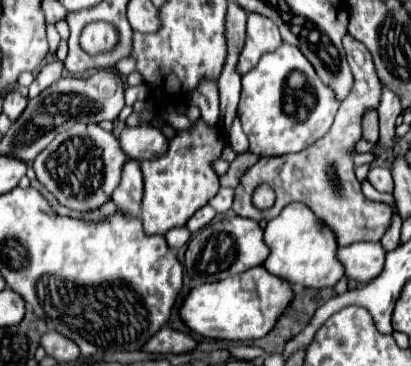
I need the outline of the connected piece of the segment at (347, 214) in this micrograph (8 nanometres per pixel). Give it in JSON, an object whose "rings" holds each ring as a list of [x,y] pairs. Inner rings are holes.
{"rings":[[[350,34],[344,38],[344,50],[348,54],[348,64],[352,66],[352,76],[354,76],[354,86],[350,94],[344,98],[336,120],[330,128],[330,134],[322,138],[322,142],[310,146],[304,152],[298,154],[288,154],[288,156],[276,156],[276,158],[260,158],[244,176],[242,182],[236,188],[234,196],[234,206],[232,210],[250,220],[272,220],[274,216],[280,214],[284,206],[290,202],[302,202],[306,204],[316,218],[326,224],[336,240],[338,246],[350,246],[352,242],[378,242],[382,234],[386,232],[386,226],[390,224],[392,218],[392,208],[380,202],[372,202],[362,194],[360,182],[354,176],[354,148],[356,142],[362,138],[362,118],[364,112],[368,110],[378,110],[380,106],[380,96],[382,96],[382,82],[376,76],[370,52],[362,42],[352,38]],[[262,182],[270,184],[276,192],[276,204],[270,210],[256,210],[252,204],[252,192],[256,186]]]}

